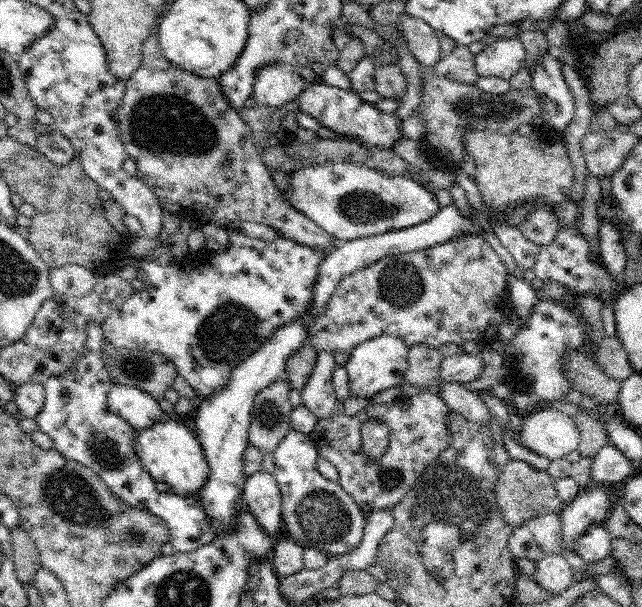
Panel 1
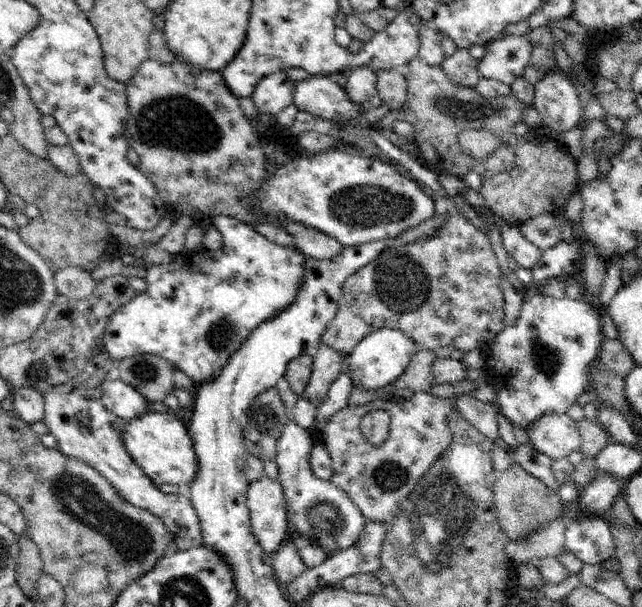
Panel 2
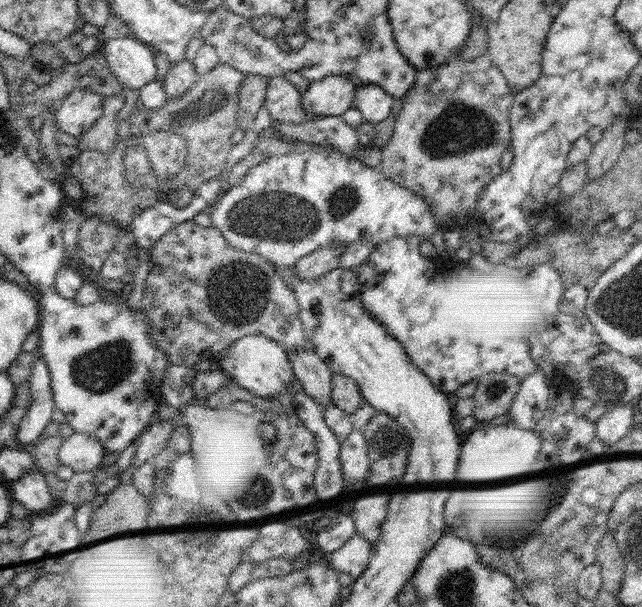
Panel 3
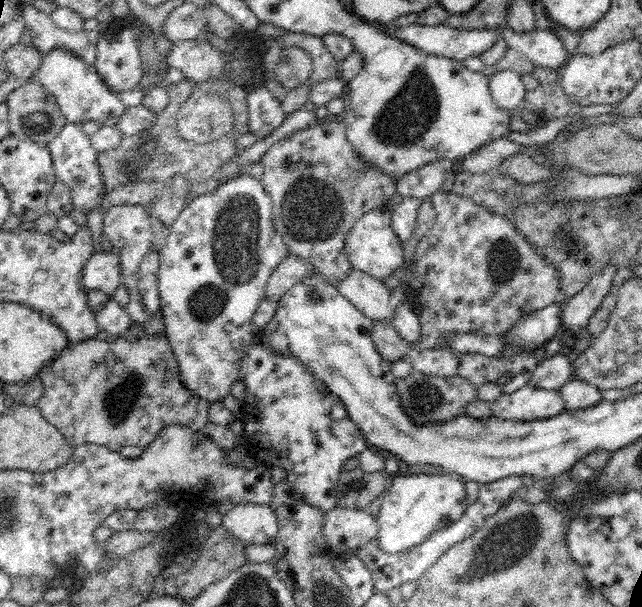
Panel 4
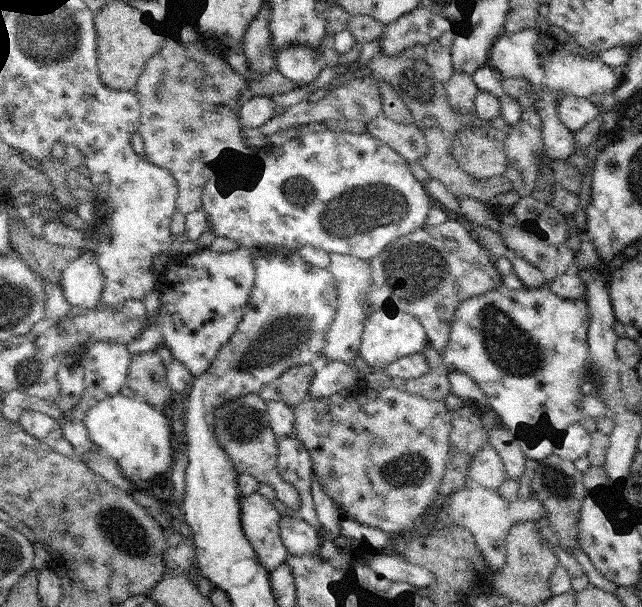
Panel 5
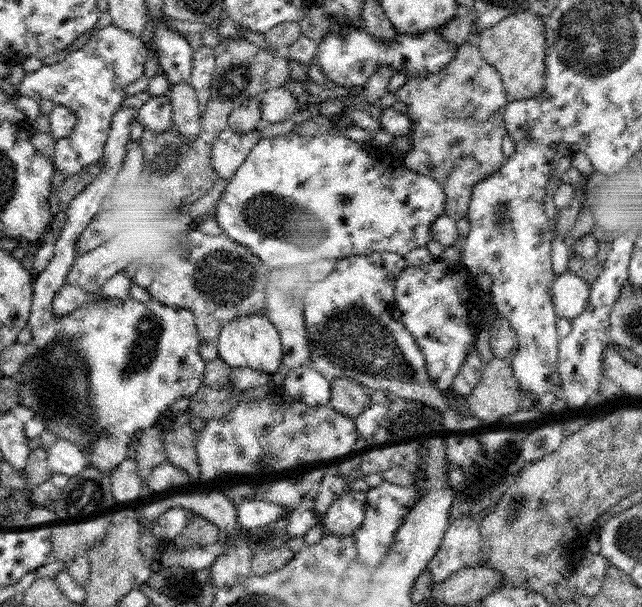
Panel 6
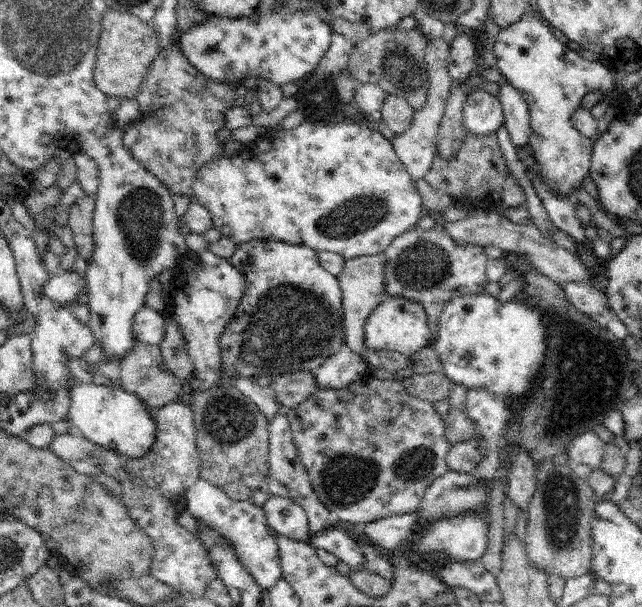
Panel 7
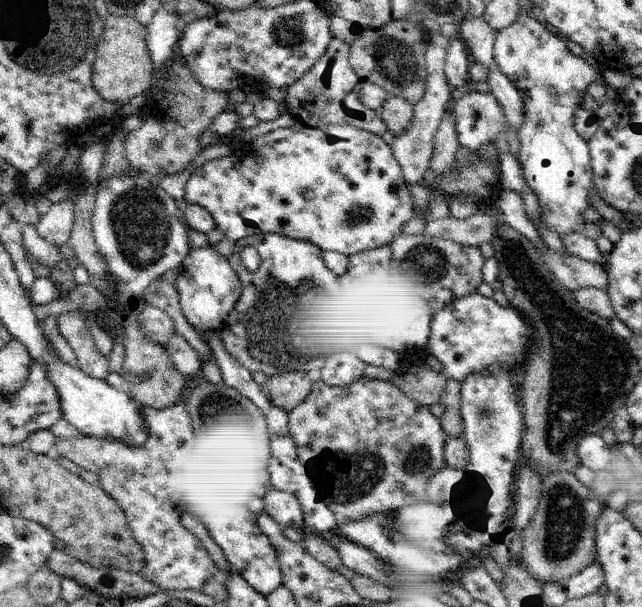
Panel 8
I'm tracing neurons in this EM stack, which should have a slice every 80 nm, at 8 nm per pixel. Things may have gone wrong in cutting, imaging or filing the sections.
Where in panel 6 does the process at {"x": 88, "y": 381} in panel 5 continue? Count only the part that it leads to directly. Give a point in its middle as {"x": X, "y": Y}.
{"x": 605, "y": 92}

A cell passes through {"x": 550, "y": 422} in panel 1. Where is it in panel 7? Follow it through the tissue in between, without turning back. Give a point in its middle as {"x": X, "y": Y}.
{"x": 589, "y": 449}

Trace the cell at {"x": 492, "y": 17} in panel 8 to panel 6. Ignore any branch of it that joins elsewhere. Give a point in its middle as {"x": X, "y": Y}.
{"x": 128, "y": 10}

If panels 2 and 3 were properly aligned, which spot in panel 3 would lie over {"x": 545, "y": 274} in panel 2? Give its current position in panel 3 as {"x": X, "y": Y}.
{"x": 97, "y": 283}

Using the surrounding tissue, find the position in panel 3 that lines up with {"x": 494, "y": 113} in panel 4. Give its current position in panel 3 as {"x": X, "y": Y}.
{"x": 100, "y": 447}

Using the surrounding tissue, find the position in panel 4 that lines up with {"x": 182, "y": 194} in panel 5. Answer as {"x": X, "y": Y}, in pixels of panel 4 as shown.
{"x": 185, "y": 417}

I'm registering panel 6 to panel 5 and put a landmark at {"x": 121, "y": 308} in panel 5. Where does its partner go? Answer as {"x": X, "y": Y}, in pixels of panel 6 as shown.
{"x": 522, "y": 321}

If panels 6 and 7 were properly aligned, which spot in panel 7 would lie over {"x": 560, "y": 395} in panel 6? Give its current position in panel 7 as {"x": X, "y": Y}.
{"x": 84, "y": 373}

